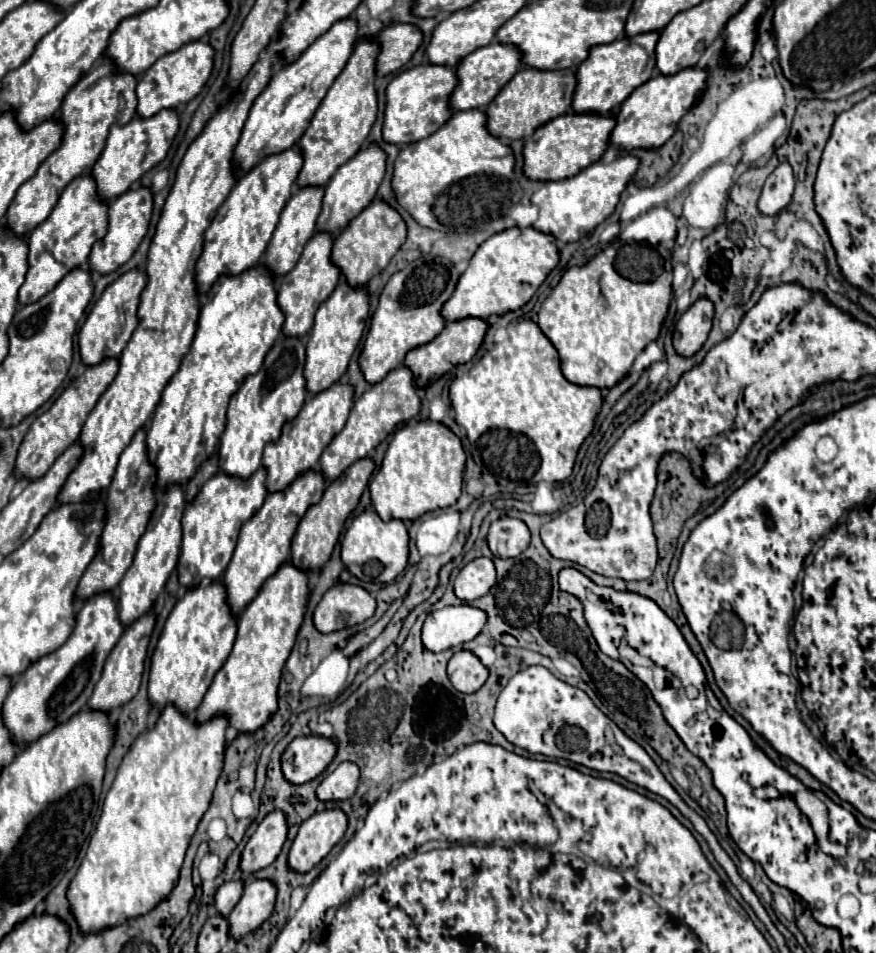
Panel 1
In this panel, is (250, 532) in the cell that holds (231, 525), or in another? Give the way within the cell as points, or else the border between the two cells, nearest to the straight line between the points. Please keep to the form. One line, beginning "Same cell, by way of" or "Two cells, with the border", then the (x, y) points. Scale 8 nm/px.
Two cells, with the border (222, 580), (233, 558), (241, 527), (263, 505), (268, 492)

